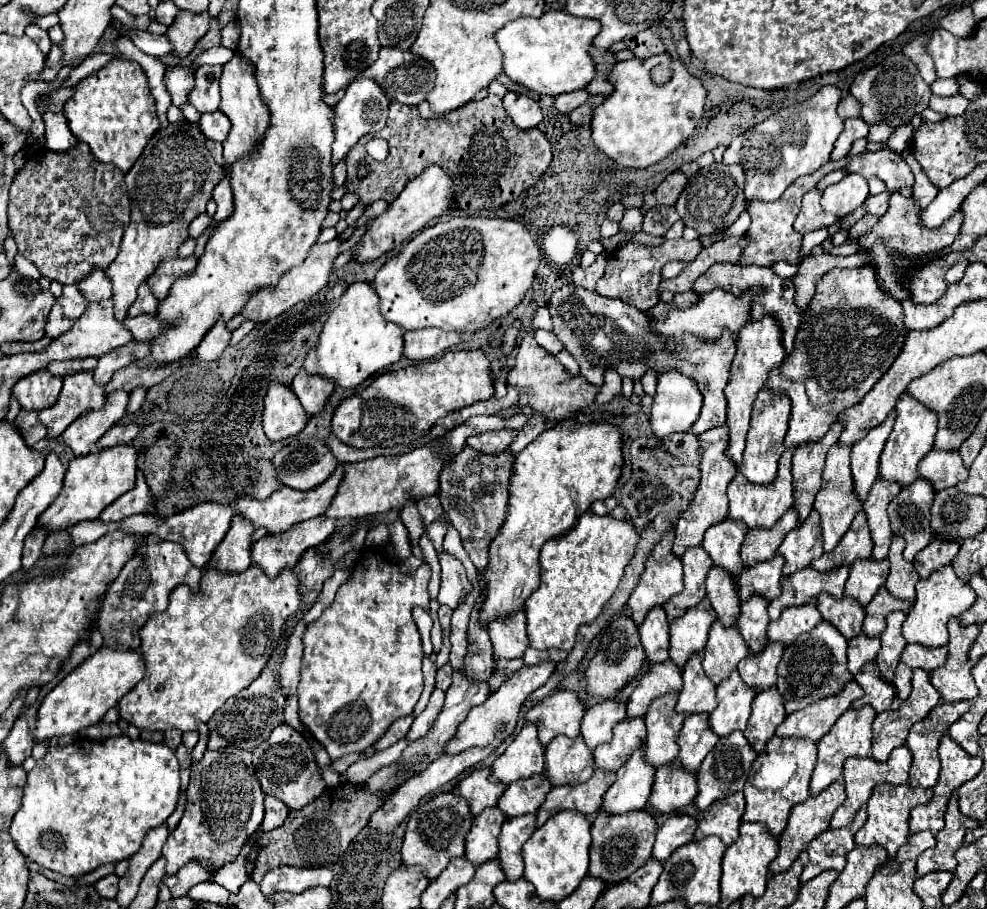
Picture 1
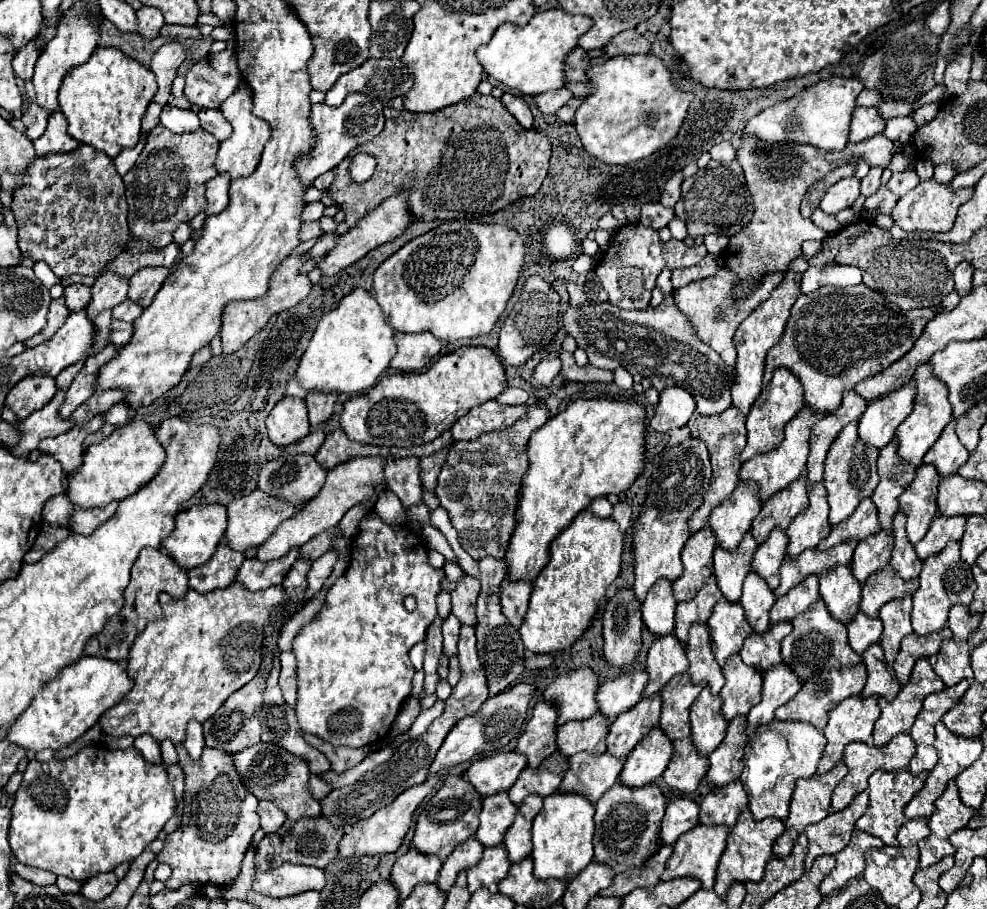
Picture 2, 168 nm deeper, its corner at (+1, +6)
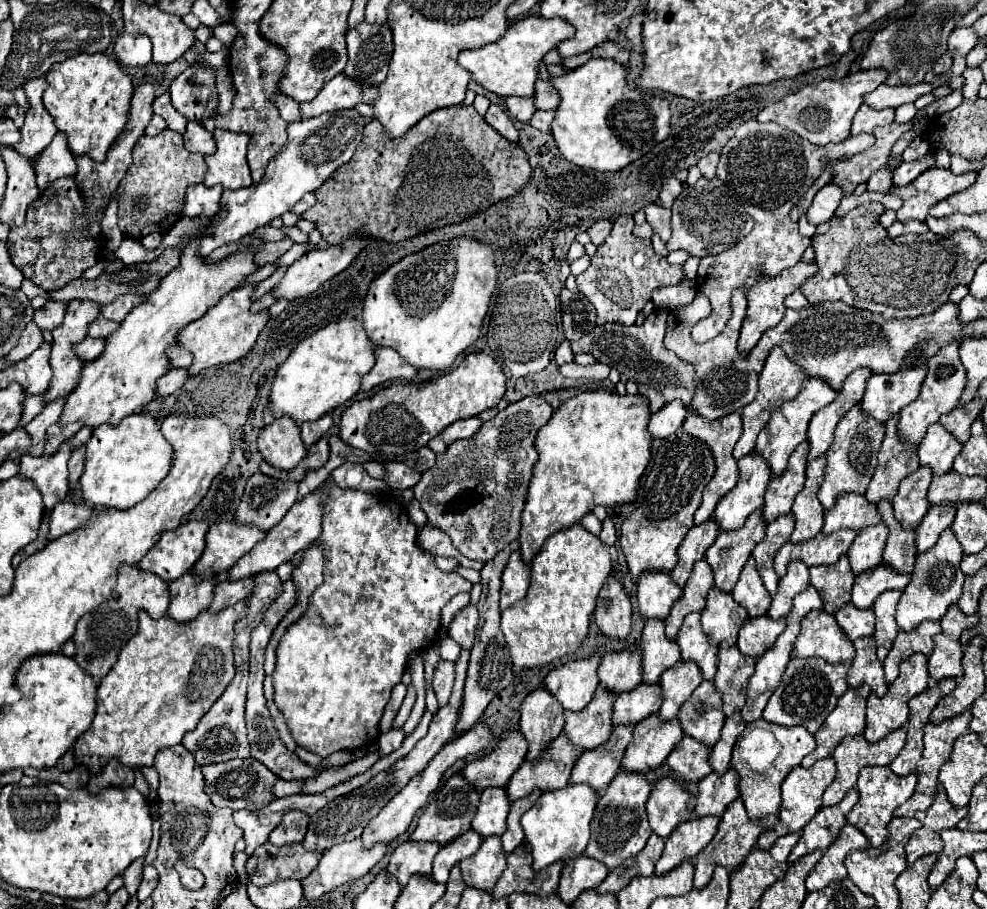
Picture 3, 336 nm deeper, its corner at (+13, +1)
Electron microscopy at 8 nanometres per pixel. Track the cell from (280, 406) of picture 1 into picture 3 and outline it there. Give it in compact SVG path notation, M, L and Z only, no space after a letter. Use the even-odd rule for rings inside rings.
M283 417L283 421L273 421L261 431L259 451L263 459L279 471L295 469L299 461L307 455L307 447L299 437L299 427L291 421L291 417Z

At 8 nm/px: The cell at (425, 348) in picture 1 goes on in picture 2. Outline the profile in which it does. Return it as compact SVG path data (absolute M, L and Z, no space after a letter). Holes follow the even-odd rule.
M395 332L397 342L397 356L391 360L391 368L399 372L413 372L429 366L435 356L441 350L441 340L431 336L431 332L419 332L419 334L405 334Z

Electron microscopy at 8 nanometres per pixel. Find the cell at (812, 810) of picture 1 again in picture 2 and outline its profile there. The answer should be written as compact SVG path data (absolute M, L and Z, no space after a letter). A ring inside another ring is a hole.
M839 762L833 770L821 774L821 776L811 776L811 778L801 778L797 780L797 786L793 790L793 796L791 796L791 806L789 806L789 818L785 820L785 832L775 840L773 844L773 854L775 858L785 858L791 854L793 850L793 844L795 844L795 838L811 824L815 822L821 822L823 818L827 818L829 814L829 802L831 802L831 794L835 790L835 786L841 782L841 778L847 774L847 766L843 762Z

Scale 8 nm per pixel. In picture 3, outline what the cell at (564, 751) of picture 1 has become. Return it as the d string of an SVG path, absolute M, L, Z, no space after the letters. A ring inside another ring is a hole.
M599 687L595 697L581 711L565 711L565 733L569 739L583 747L595 749L607 741L613 731L611 715L617 695Z

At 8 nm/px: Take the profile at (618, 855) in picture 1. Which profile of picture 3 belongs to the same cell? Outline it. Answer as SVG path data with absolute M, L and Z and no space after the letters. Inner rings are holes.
M621 771L609 783L607 791L601 795L599 805L595 809L595 817L591 821L591 841L585 849L585 855L603 861L609 871L623 865L625 859L635 857L647 843L651 835L651 827L647 823L645 801L651 793L651 785L641 773Z

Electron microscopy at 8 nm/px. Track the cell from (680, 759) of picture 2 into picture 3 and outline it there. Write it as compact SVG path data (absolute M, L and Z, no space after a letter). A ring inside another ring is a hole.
M685 735L667 757L667 765L673 769L673 773L683 777L683 781L695 783L713 771L709 765L709 753L709 745L703 745L701 741Z

